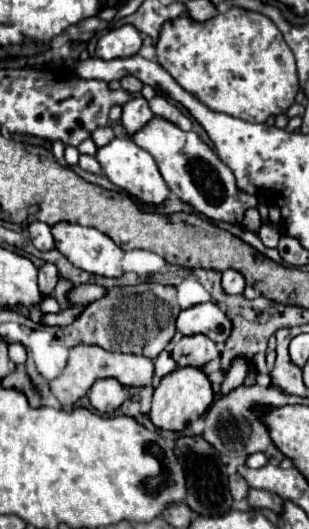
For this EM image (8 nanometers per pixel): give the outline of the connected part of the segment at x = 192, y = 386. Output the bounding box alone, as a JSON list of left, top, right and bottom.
[149,367,213,431]

